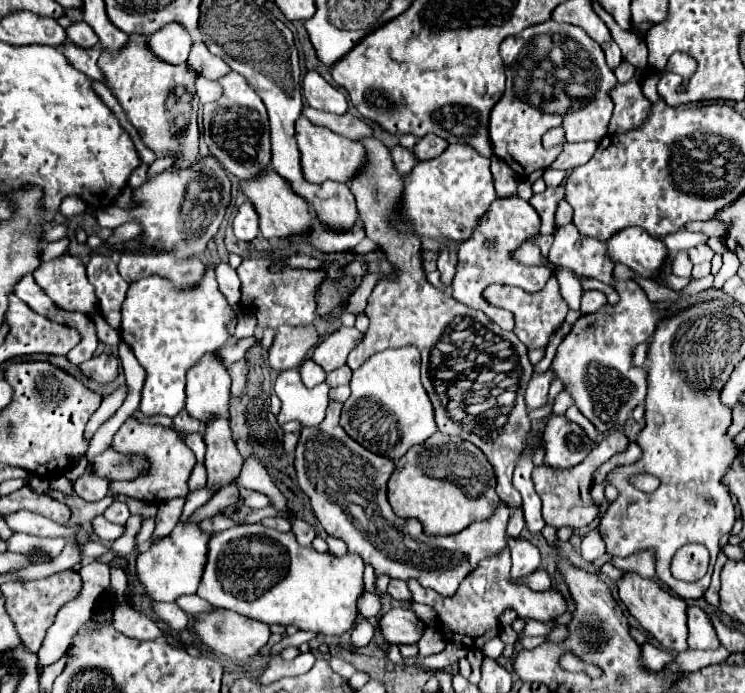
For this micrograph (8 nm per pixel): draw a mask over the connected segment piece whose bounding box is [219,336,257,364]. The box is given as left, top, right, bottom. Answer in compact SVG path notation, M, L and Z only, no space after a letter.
M255 336L243 338L243 340L231 340L229 344L225 344L225 348L219 348L219 354L221 354L221 358L223 358L225 364L233 364L233 362L239 362L239 360L245 356L245 352L247 352L255 342L257 342Z

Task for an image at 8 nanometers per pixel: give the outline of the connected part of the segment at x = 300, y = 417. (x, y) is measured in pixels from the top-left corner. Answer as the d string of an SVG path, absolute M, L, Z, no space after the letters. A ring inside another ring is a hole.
M285 370L279 374L274 391L281 401L281 410L277 416L280 427L292 420L298 421L303 427L313 427L325 418L329 400L327 382L321 382L315 388L307 388L297 370Z

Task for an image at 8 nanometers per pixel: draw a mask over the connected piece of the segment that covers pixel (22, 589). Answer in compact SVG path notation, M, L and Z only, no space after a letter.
M71 570L57 572L57 574L53 574L49 578L43 578L43 580L29 580L29 582L15 580L15 582L5 582L1 586L3 596L7 598L7 612L17 626L20 639L29 650L34 653L38 652L49 626L55 622L57 612L67 602L71 602L73 598L79 596L81 586L83 586L81 576L77 572L71 572Z

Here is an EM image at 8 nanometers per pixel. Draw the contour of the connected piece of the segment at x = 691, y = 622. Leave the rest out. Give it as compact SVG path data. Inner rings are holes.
M689 606L687 608L687 644L689 648L699 648L699 650L709 650L709 648L719 648L721 642L715 634L715 628L711 626L707 614L699 606Z

